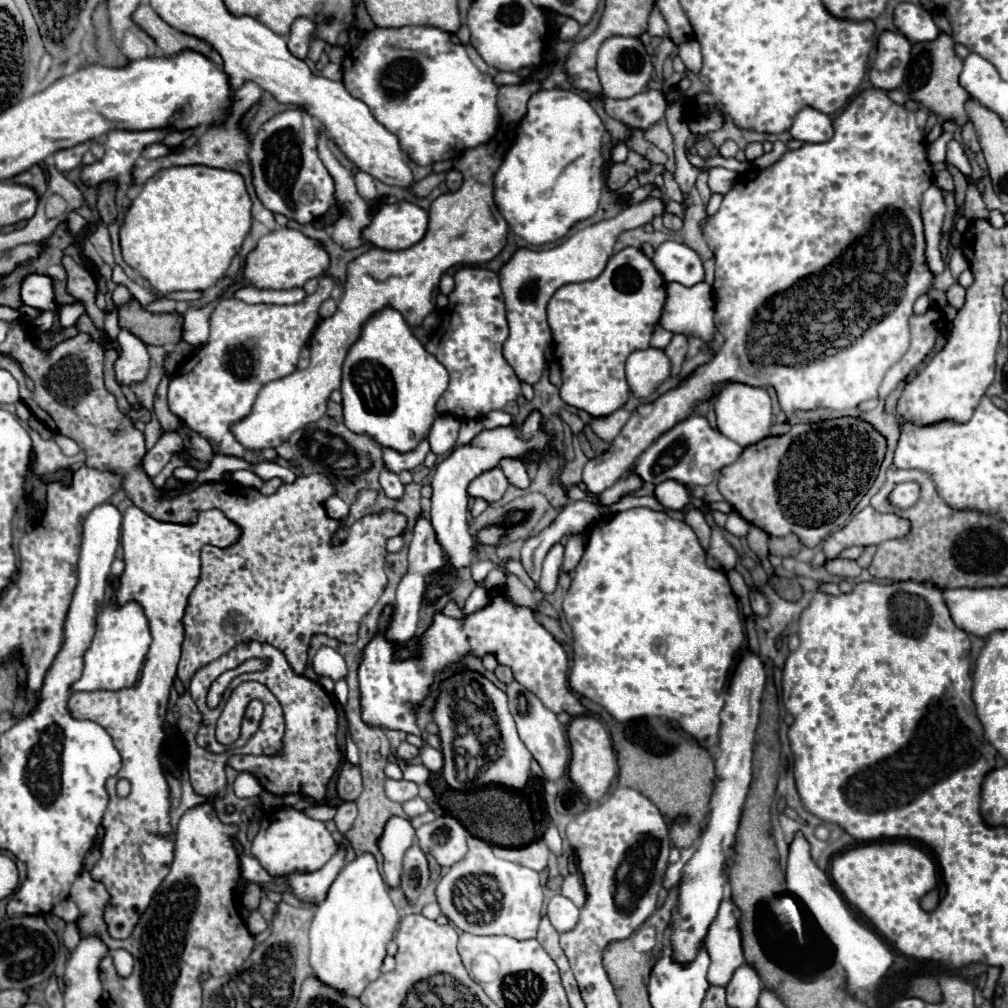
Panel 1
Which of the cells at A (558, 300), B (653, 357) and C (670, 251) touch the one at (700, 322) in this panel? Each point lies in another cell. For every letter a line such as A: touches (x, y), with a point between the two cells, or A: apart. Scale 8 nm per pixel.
A: touches (664, 302)
B: apart
C: touches (685, 284)

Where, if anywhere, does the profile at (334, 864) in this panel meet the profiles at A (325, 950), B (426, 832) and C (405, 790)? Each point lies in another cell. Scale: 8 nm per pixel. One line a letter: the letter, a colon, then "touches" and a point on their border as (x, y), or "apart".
A: touches (330, 884)
B: apart
C: apart

